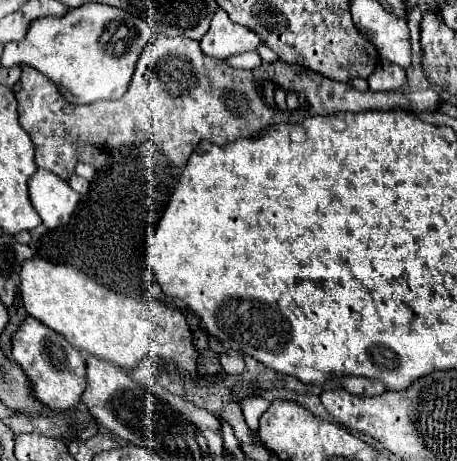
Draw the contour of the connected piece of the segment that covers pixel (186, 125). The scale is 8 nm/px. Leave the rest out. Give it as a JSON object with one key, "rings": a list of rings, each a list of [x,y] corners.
{"rings":[[[154,35],[138,59],[132,83],[120,101],[94,101],[86,105],[70,105],[58,93],[56,85],[42,77],[36,69],[22,65],[20,91],[16,93],[18,115],[22,129],[30,135],[36,149],[36,165],[40,169],[52,171],[60,179],[68,181],[74,173],[78,155],[74,151],[76,141],[84,141],[96,147],[122,147],[152,141],[158,151],[162,151],[168,161],[176,167],[184,167],[190,153],[200,141],[210,141],[216,145],[234,143],[240,137],[256,137],[264,127],[276,123],[302,123],[310,115],[334,113],[334,111],[368,111],[368,109],[412,109],[412,111],[438,111],[440,95],[434,89],[422,93],[372,93],[356,91],[348,83],[332,81],[322,73],[308,71],[300,65],[288,65],[284,61],[262,63],[258,69],[234,69],[226,61],[216,61],[202,53],[200,43],[184,37],[164,37]]]}

